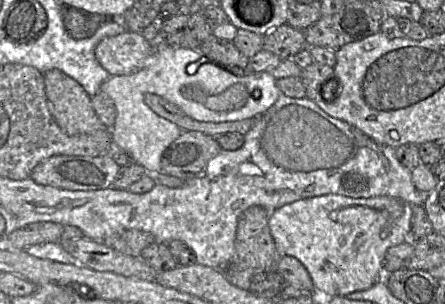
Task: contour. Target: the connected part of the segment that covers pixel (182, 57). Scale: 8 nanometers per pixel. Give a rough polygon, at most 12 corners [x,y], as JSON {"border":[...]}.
{"border":[[141,34],[152,64],[101,85],[113,147],[161,172],[189,117],[249,119],[280,95],[199,49]]}

